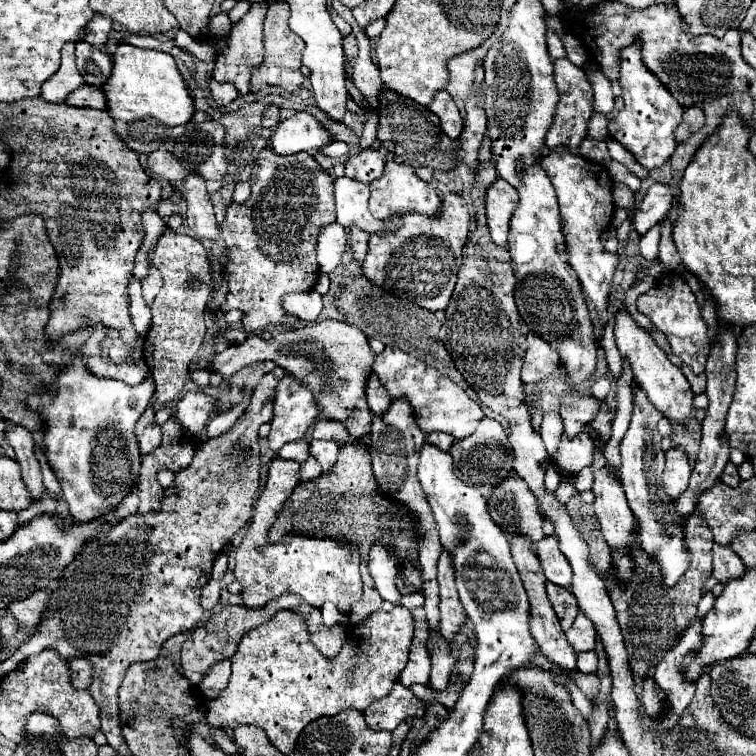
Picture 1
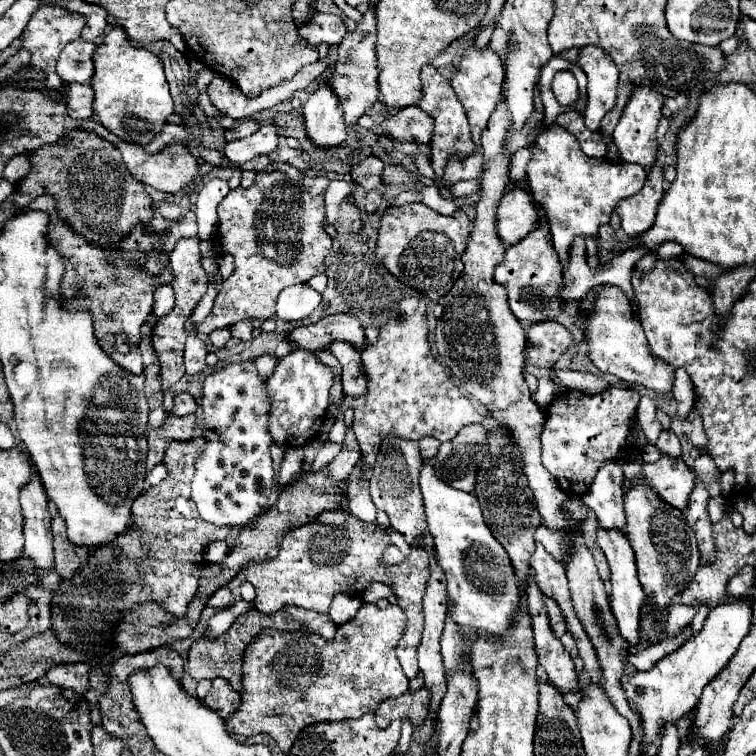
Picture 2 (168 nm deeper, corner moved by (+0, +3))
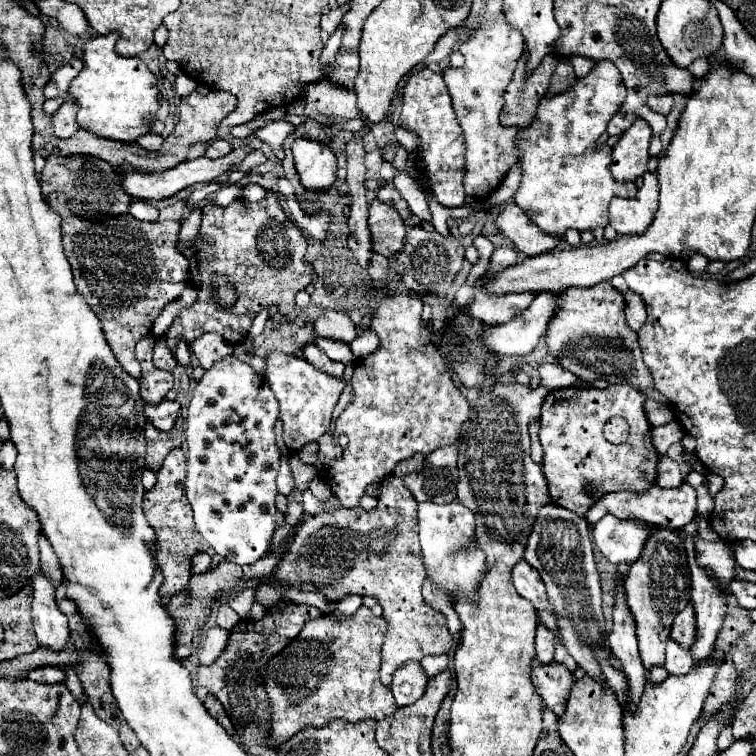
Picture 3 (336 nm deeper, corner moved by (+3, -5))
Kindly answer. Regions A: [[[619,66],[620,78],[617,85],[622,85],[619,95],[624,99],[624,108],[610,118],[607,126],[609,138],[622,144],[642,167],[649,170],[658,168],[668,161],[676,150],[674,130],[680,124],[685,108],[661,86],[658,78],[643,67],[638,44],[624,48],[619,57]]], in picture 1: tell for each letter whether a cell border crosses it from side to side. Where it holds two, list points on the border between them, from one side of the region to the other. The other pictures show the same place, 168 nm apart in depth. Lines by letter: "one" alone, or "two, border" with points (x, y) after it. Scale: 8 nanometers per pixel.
A: one

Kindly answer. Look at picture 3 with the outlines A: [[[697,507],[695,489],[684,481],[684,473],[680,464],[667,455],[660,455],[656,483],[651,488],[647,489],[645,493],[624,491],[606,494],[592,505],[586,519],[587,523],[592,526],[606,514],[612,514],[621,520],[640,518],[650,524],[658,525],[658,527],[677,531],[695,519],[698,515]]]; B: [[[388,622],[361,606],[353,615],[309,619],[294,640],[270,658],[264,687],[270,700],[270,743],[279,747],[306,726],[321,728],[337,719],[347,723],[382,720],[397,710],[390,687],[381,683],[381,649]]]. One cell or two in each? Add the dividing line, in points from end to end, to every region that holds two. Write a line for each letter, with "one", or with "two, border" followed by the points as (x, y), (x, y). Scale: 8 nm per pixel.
A: two, border (683, 480), (677, 487), (662, 487), (655, 483)
B: one

